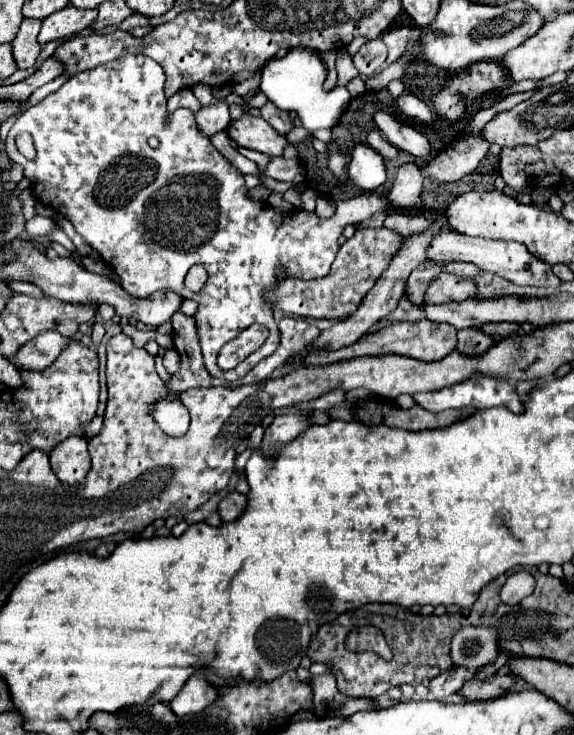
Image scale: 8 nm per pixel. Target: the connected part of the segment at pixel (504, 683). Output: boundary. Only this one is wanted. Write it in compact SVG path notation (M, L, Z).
M510 673L510 675L492 675L484 681L466 681L460 691L470 699L486 701L486 699L494 699L498 693L504 693L514 683L516 683L514 673Z

